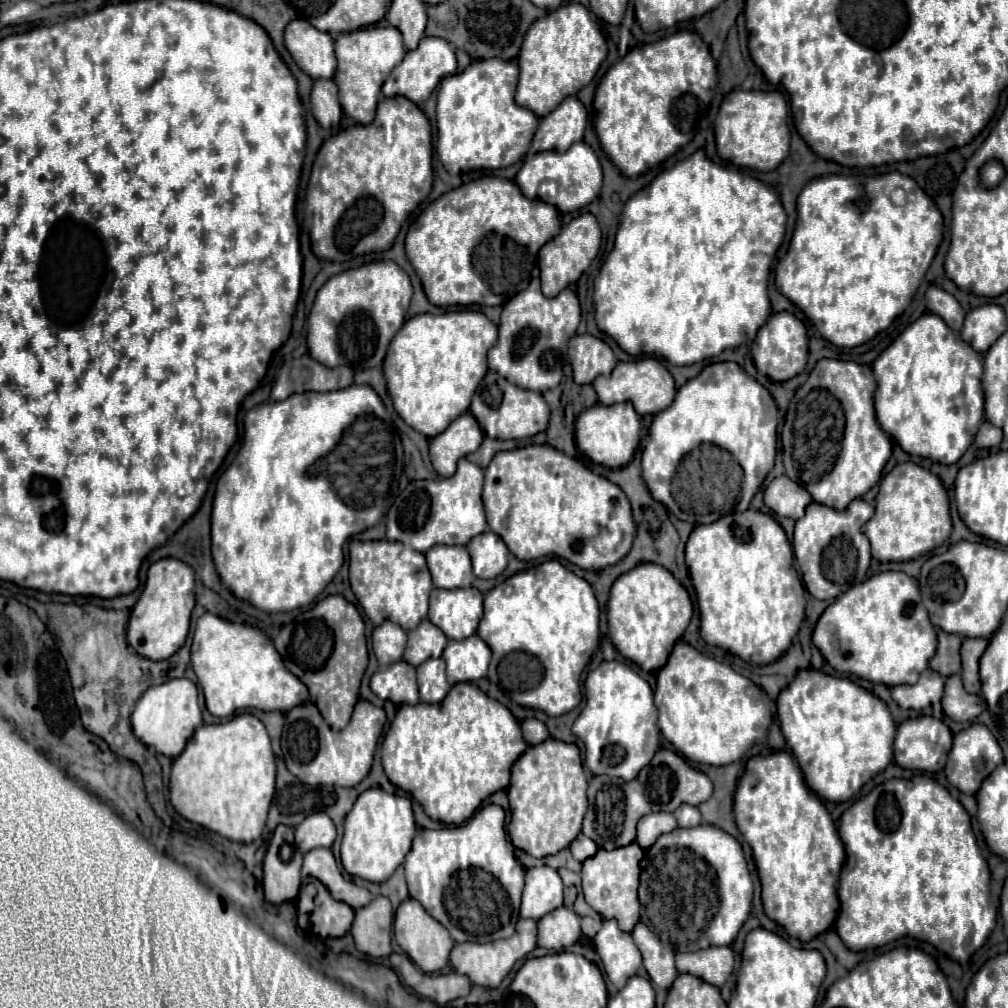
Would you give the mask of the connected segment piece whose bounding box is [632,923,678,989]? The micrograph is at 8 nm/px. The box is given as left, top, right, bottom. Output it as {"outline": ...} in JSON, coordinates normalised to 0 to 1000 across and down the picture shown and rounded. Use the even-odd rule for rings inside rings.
{"outline":[[[633,916],[629,920],[627,930],[639,949],[639,959],[647,975],[651,975],[657,981],[665,981],[669,971],[673,969],[673,963],[669,957],[669,943],[657,939],[653,930],[647,924],[643,924],[639,916]]]}

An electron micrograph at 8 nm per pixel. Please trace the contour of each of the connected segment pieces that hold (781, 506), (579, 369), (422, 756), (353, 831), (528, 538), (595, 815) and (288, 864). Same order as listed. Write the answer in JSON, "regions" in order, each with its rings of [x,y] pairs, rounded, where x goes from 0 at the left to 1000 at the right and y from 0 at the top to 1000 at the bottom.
{"regions":[[[[780,471],[770,473],[764,477],[764,481],[758,487],[758,499],[774,513],[794,515],[800,507],[800,503],[806,499],[804,489],[796,485],[794,481],[788,481]]],[[[583,330],[569,332],[563,338],[563,352],[569,368],[569,380],[573,382],[587,380],[597,370],[607,370],[613,360],[607,346]]],[[[462,678],[450,680],[435,699],[399,699],[379,737],[379,759],[387,777],[409,787],[427,813],[442,818],[456,818],[468,811],[484,789],[504,781],[506,761],[522,741],[516,717],[510,709],[498,697],[478,688],[472,680]]],[[[377,781],[361,785],[341,814],[339,858],[343,866],[369,876],[381,876],[393,860],[401,856],[401,850],[409,840],[411,826],[413,816],[405,791],[387,789]]],[[[524,441],[492,449],[482,463],[478,497],[486,525],[494,529],[502,537],[506,549],[518,557],[554,551],[577,564],[595,566],[619,555],[631,531],[627,503],[621,489],[607,477],[581,465],[573,455],[567,455],[546,441]]],[[[593,769],[587,771],[583,779],[583,807],[579,811],[577,826],[585,830],[595,842],[613,842],[621,840],[631,832],[631,816],[637,809],[645,807],[645,797],[639,791],[639,783],[635,775],[617,775],[613,771],[601,771]]],[[[276,818],[262,854],[262,888],[266,896],[278,898],[282,894],[292,894],[298,882],[298,860],[300,846],[290,844],[286,854],[278,852],[278,840],[286,836],[292,840],[292,822],[284,818]]]]}

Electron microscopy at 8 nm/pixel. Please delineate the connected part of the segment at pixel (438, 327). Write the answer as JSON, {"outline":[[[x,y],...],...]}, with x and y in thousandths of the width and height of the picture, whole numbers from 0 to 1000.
{"outline":[[[474,309],[411,313],[387,340],[381,374],[393,410],[415,430],[433,434],[466,404],[466,396],[484,368],[482,350],[494,338],[492,322]]]}

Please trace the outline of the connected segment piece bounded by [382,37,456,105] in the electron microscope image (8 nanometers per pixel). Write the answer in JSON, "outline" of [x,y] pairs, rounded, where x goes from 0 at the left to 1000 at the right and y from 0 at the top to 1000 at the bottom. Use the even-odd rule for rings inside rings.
{"outline":[[[421,37],[411,51],[403,53],[399,64],[395,64],[391,72],[387,72],[387,76],[383,78],[379,86],[379,92],[381,96],[401,94],[401,96],[407,96],[407,100],[411,100],[413,104],[417,104],[429,94],[429,90],[440,76],[450,74],[450,72],[452,72],[452,55],[446,43],[440,41],[438,37]]]}

